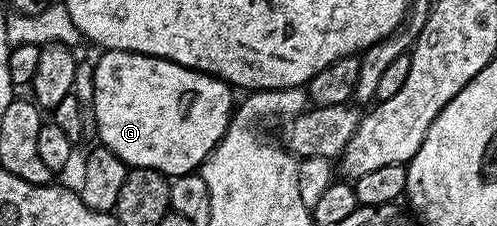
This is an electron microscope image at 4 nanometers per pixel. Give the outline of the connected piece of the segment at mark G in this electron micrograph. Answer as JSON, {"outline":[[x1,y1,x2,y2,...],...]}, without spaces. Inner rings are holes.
{"outline":[[108,49,94,62,93,107,96,108,98,144,104,145,128,167,156,169,168,178,194,173,217,147,233,116,232,86,219,77,187,69,160,57,130,53,128,49]]}

